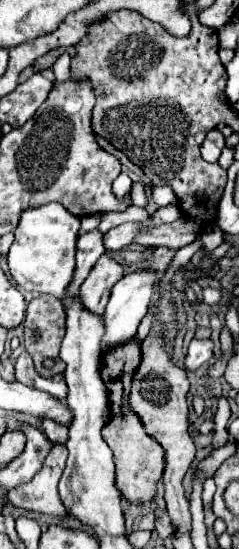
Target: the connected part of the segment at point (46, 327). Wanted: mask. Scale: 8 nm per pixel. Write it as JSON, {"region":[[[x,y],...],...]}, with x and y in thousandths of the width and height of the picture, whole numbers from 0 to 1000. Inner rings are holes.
{"region":[[[167,536],[151,539],[109,565],[100,583],[100,619],[109,638],[126,641],[151,678],[176,689],[226,689],[268,678],[268,659],[243,652],[251,623],[268,616],[268,561],[234,543]],[[142,601],[167,605],[167,619],[142,619]],[[184,652],[226,652],[234,663],[218,674],[176,667]]]}

